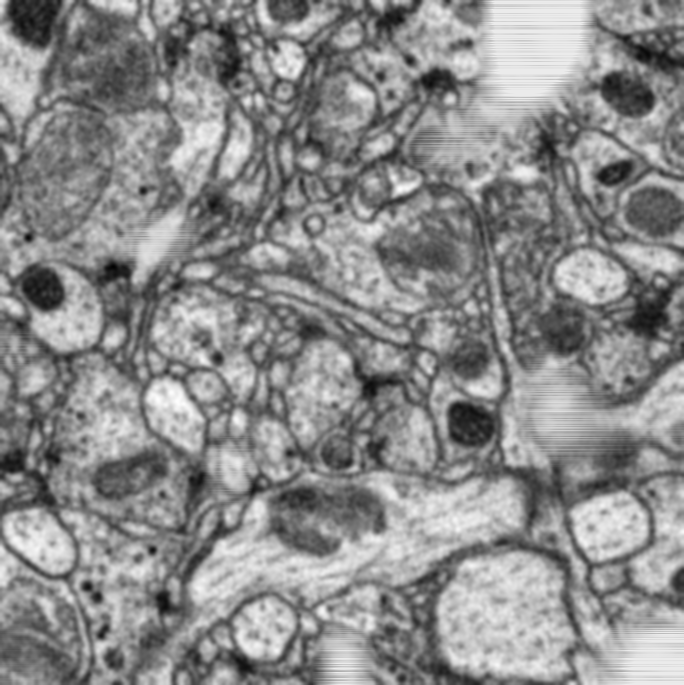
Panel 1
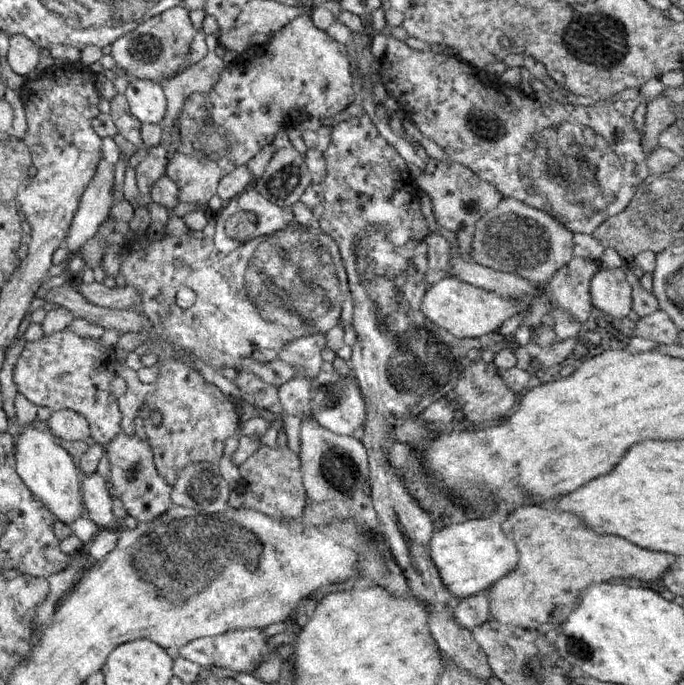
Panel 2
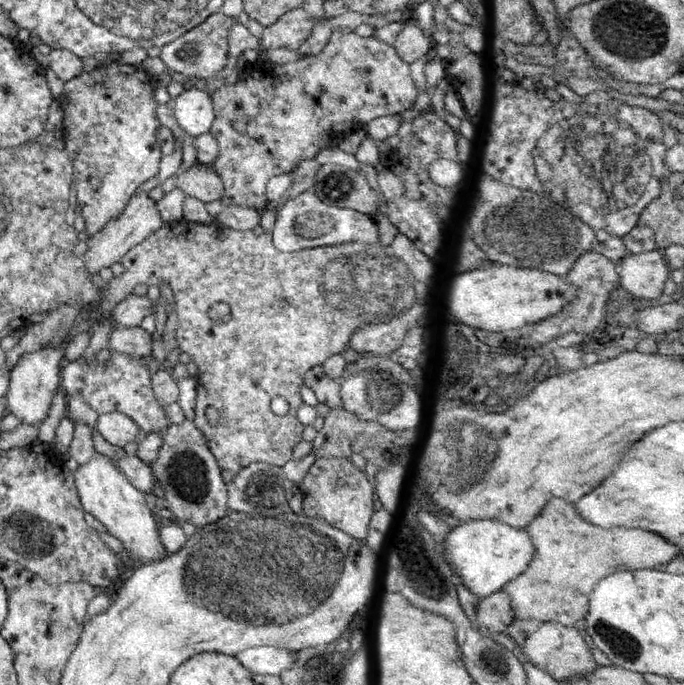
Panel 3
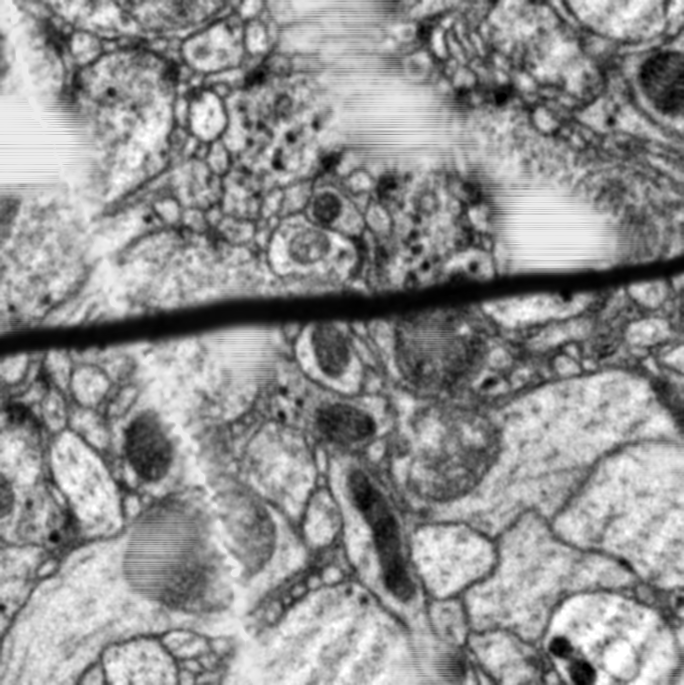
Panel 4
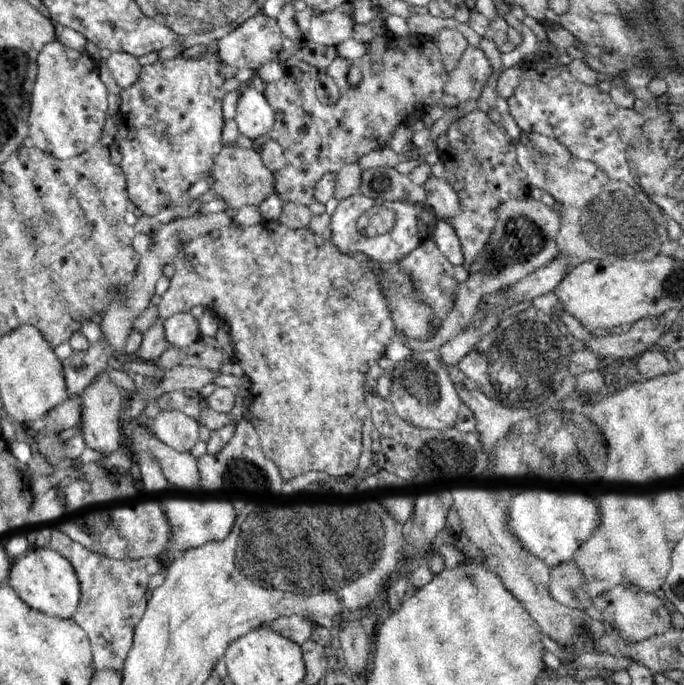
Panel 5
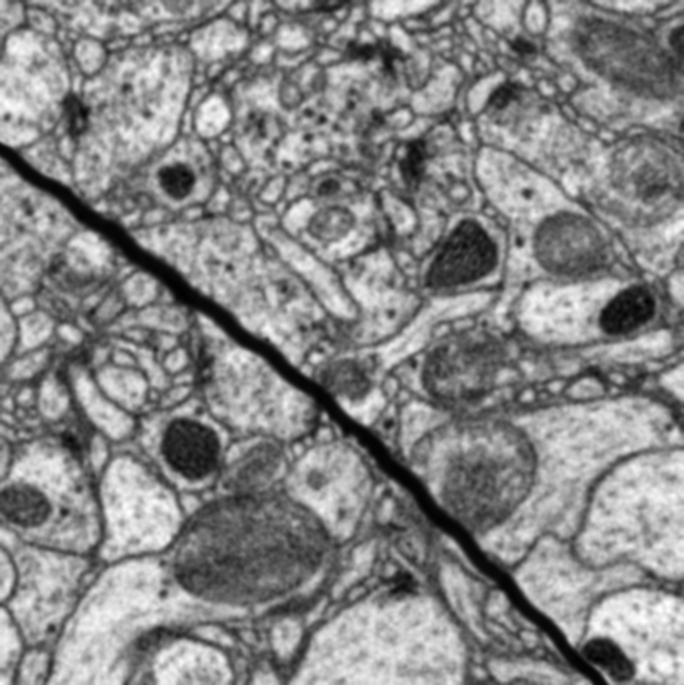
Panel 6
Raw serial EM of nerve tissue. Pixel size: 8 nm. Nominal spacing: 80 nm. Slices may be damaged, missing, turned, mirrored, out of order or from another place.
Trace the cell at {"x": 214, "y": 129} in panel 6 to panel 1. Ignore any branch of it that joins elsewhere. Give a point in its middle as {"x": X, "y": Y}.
{"x": 288, "y": 59}

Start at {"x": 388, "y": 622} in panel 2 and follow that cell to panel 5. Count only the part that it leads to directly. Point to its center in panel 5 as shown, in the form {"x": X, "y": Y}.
{"x": 463, "y": 645}

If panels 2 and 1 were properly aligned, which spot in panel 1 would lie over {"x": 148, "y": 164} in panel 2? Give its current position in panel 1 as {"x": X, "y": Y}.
{"x": 287, "y": 124}

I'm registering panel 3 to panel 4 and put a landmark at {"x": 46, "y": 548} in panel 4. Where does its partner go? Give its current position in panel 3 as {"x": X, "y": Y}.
{"x": 92, "y": 584}

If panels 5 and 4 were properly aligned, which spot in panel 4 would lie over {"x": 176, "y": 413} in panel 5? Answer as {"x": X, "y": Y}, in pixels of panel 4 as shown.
{"x": 86, "y": 360}

